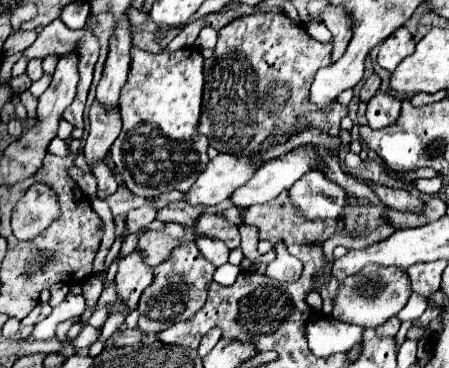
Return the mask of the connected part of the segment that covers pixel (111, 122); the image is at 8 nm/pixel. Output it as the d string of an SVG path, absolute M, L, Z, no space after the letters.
M97 101L89 109L89 137L83 145L83 155L91 167L97 161L103 161L121 131L119 111L101 111Z

